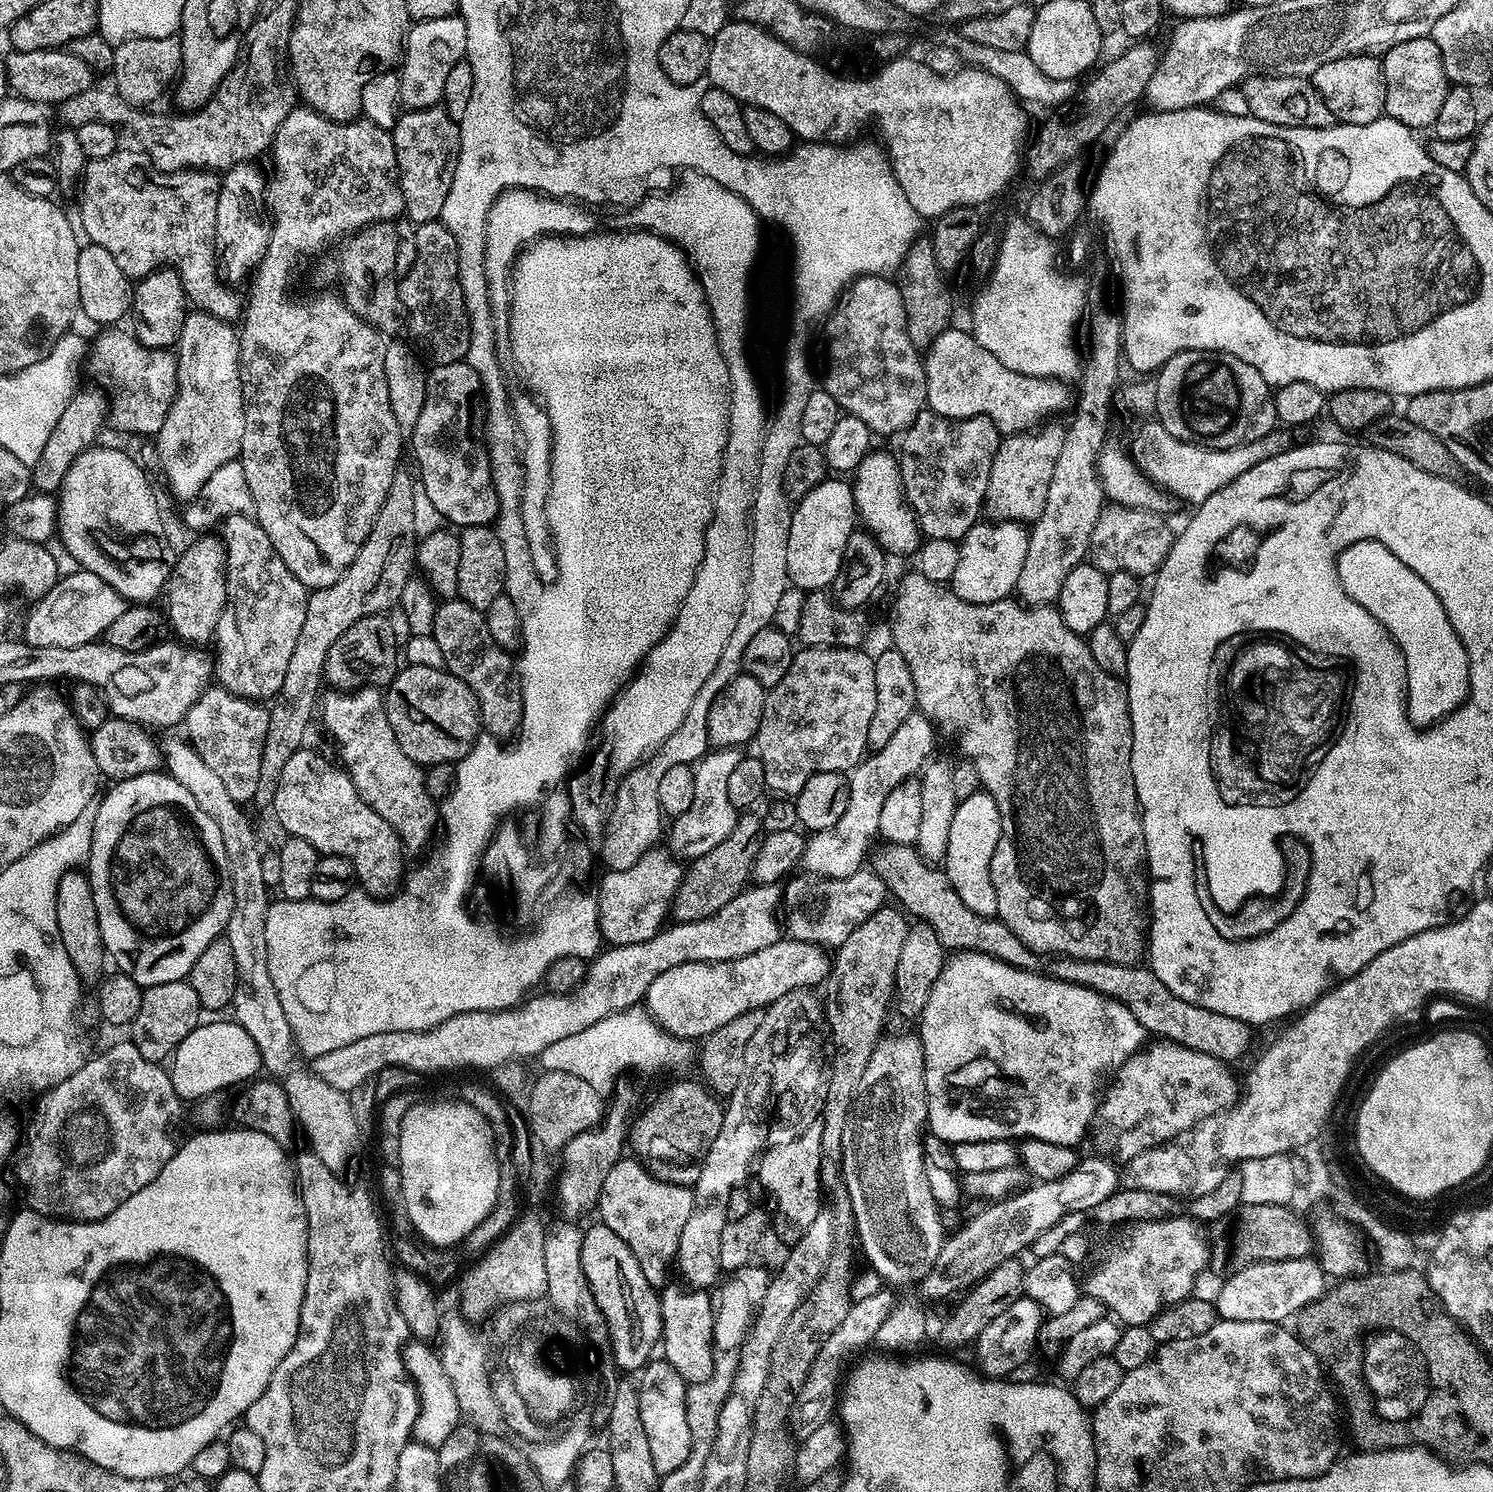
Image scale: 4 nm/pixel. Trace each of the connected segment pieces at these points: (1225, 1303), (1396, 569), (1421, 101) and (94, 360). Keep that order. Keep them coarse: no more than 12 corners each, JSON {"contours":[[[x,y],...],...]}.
{"contours":[[[1315,1258],[1235,1269],[1217,1317],[1288,1322],[1326,1291]],[[1377,540],[1340,585],[1404,657],[1408,719],[1439,724],[1470,666],[1438,594]],[[1431,36],[1384,53],[1384,115],[1431,129],[1450,87]],[[105,327],[86,355],[107,423],[152,438],[176,397],[176,352]]]}

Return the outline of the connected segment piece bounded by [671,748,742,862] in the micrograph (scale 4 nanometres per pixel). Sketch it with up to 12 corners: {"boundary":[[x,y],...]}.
{"boundary":[[737,749],[695,765],[694,803],[671,821],[681,861],[710,854],[735,830]]}

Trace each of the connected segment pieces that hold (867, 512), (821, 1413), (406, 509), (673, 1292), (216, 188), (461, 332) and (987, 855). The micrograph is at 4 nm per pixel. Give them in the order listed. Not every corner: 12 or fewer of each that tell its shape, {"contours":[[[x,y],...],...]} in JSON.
{"contours":[[[870,450],[850,476],[859,523],[885,553],[922,533],[899,459]],[[888,1292],[853,1299],[796,1394],[787,1427],[814,1434],[838,1406],[840,1363],[872,1344]],[[397,471],[334,586],[315,589],[268,708],[261,790],[305,747],[330,646],[400,604],[416,484]],[[665,1287],[662,1356],[685,1384],[713,1379],[712,1298]],[[85,163],[82,232],[129,280],[169,268],[239,321],[218,271],[212,170]],[[417,225],[399,279],[406,328],[431,365],[461,363],[469,320],[457,242]],[[983,790],[957,803],[942,861],[979,916],[996,916],[990,862],[998,806]]]}

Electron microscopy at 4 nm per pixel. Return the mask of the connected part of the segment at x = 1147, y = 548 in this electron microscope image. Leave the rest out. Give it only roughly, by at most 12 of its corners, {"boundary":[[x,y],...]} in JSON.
{"boundary":[[1109,503],[1087,555],[1103,572],[1151,577],[1172,549],[1159,512]]}

